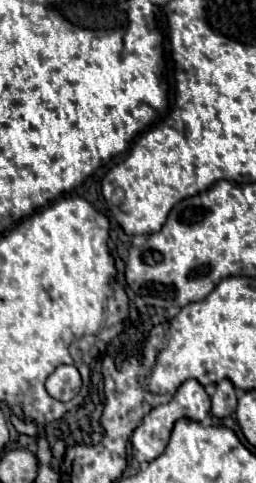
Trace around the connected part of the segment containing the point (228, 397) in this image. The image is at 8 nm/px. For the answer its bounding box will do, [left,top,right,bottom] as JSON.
[211,379,237,419]

